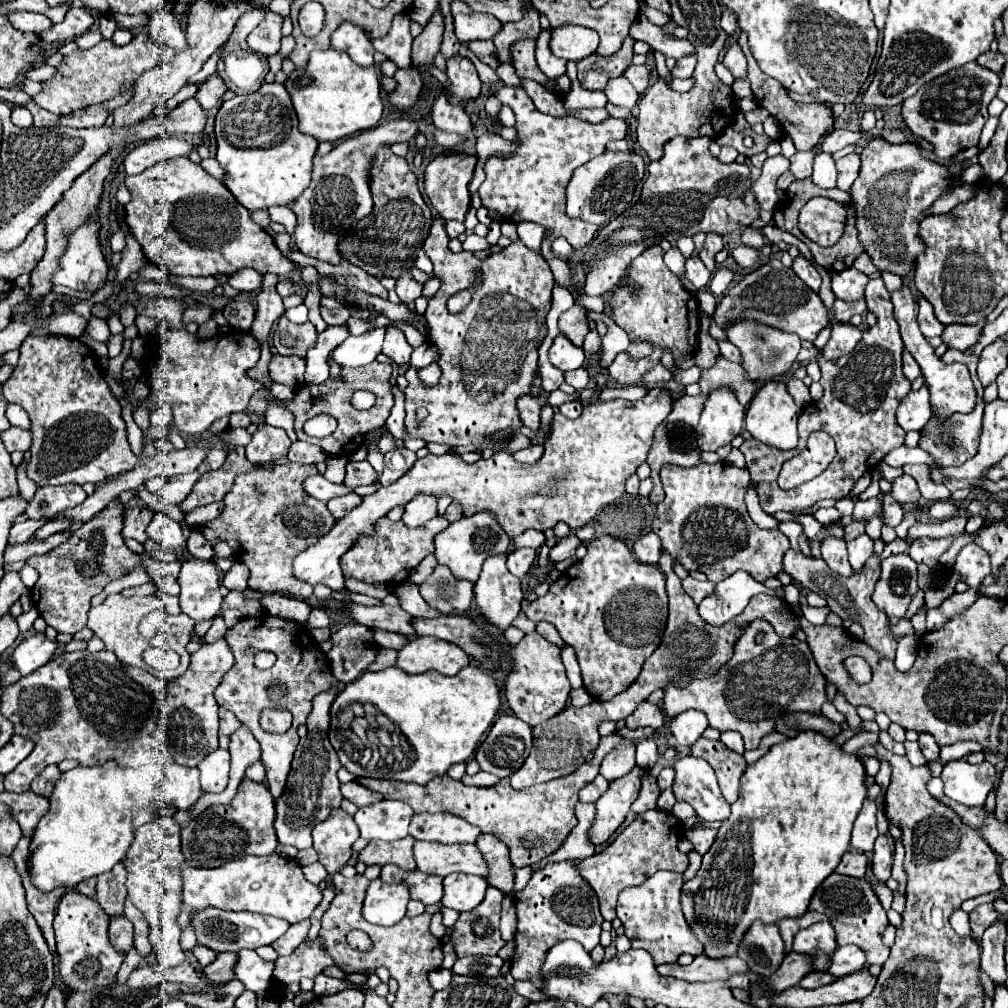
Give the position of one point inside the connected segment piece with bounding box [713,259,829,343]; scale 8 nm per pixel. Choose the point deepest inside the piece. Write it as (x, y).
(772, 295)

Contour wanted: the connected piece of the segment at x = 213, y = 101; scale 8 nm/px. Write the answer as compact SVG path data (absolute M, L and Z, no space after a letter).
M211 75L207 81L203 81L199 85L199 91L195 95L195 99L199 101L199 105L207 111L211 107L215 107L221 99L221 95L227 91L227 85L223 83L223 79L219 75Z

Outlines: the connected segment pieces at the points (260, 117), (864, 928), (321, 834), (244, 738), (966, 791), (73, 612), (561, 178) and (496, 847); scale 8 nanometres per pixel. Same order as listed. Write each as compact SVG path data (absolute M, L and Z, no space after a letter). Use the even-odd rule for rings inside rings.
M263 83L259 91L223 101L217 119L217 155L215 159L225 171L225 187L249 211L273 205L291 207L307 189L313 173L313 157L317 141L299 131L297 113L291 97L281 83Z
M833 873L815 891L815 897L811 899L811 909L807 915L803 915L799 919L779 921L779 929L781 929L783 941L785 941L785 953L791 951L791 939L799 929L805 929L823 919L827 919L835 925L839 945L857 945L867 955L867 965L883 965L887 961L891 949L883 943L883 931L887 929L889 919L877 899L877 895L873 893L871 885L865 879L855 879L849 875Z
M335 809L331 817L313 829L313 849L319 853L319 863L337 873L351 857L351 845L359 839L359 829L351 815Z
M241 727L239 731L235 731L231 735L231 743L229 743L229 753L231 753L231 773L229 773L229 785L225 791L217 793L217 795L209 795L209 797L201 797L195 807L191 809L191 819L197 813L203 813L203 809L213 807L213 805L229 805L237 793L239 783L245 777L245 771L249 765L257 763L261 759L261 749L255 737L251 737L251 733Z
M959 759L949 761L943 767L941 777L949 799L967 807L983 807L989 791L997 787L999 773L989 761L971 765L965 759Z
M119 499L111 501L99 517L87 521L81 529L73 531L71 539L63 543L59 549L53 549L47 555L35 555L27 559L27 563L39 573L39 579L35 587L31 589L33 603L39 611L39 615L51 625L57 633L77 633L87 625L87 613L91 609L91 599L103 591L103 587L123 575L127 575L133 567L145 565L153 581L167 581L171 577L179 577L181 563L161 563L151 559L149 555L139 555L127 549L121 529L123 529L123 503ZM173 573L173 575L171 575Z
M501 85L491 93L501 101L501 105L509 105L515 113L515 129L521 147L509 159L491 159L485 165L487 179L479 187L481 203L489 211L495 211L503 221L509 223L539 223L547 231L541 249L551 249L557 237L565 237L573 249L585 247L595 231L597 225L571 221L565 213L565 187L573 175L573 171L585 165L589 159L601 155L609 141L625 139L627 137L627 123L623 119L607 119L603 123L589 123L577 117L551 117L543 115L535 109L531 97L525 93L523 87L509 87Z
M479 835L475 845L483 853L489 869L485 881L503 893L509 893L513 889L513 865L509 861L509 849L495 835Z

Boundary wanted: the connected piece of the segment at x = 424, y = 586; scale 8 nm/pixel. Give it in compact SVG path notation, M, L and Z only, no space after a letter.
M437 565L433 573L419 585L423 599L445 615L467 615L473 601L475 583L463 581L449 567Z

